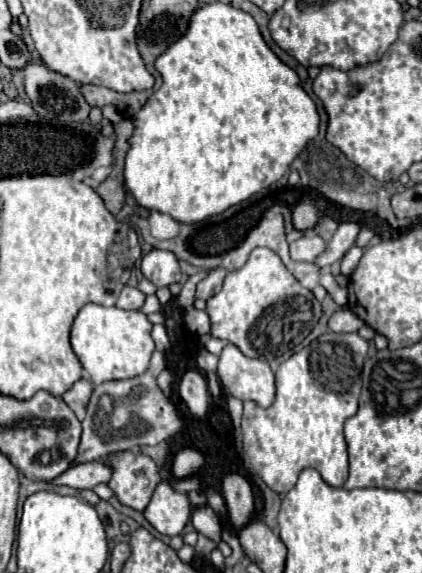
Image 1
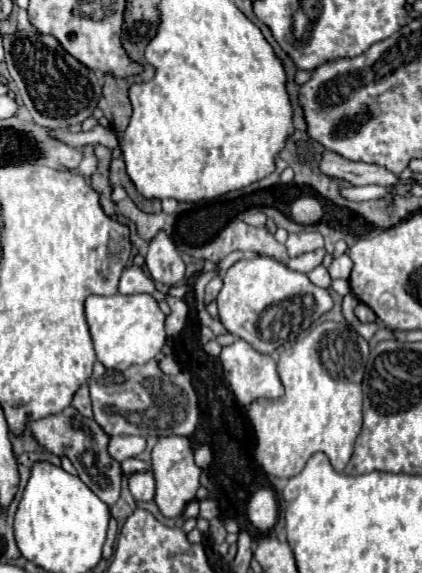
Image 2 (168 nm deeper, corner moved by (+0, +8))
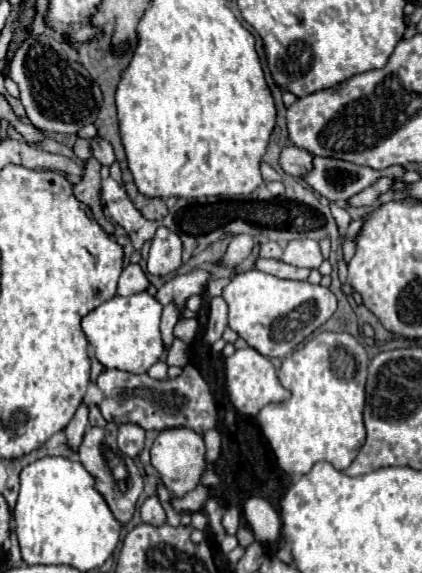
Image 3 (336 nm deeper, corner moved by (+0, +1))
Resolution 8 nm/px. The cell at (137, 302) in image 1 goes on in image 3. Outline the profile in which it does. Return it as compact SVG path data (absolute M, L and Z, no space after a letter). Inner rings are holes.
M128 264L118 280L118 294L120 296L130 296L136 292L142 292L148 288L148 278L144 270L138 264Z

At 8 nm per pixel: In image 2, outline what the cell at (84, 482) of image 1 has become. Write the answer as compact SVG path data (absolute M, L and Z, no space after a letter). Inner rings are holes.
M124 435L120 439L110 439L110 443L108 443L108 455L114 461L124 461L128 457L136 457L138 453L142 453L144 447L146 447L146 439L144 437Z

